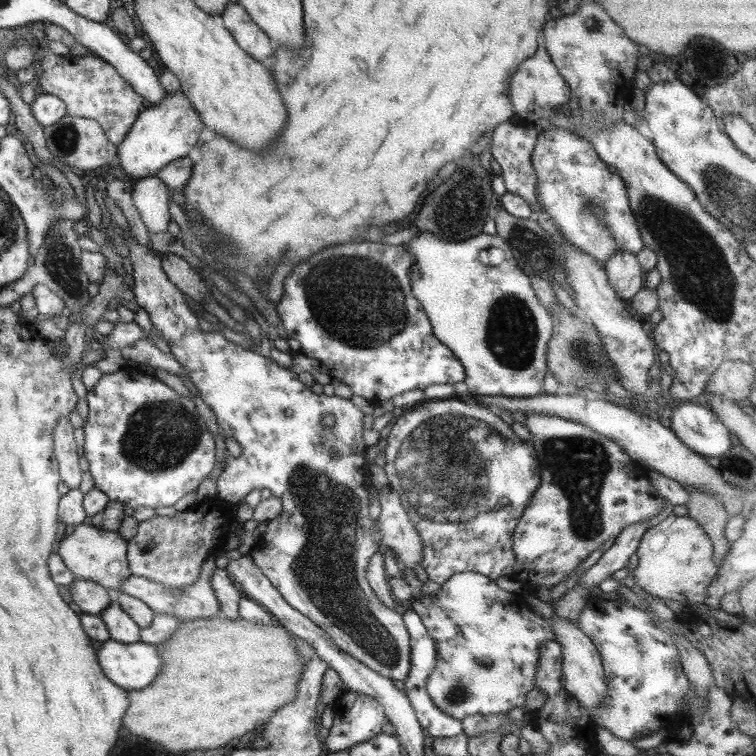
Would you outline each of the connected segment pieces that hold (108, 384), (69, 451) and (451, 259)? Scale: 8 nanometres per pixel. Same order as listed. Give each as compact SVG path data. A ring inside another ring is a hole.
M128 365L120 368L116 372L101 373L99 380L93 386L91 391L86 392L86 405L88 411L84 420L82 429L84 432L84 442L82 445L83 456L88 462L88 471L92 476L95 489L99 489L109 501L115 501L129 508L147 507L155 508L156 506L171 506L179 500L187 492L195 490L199 481L210 474L210 470L214 465L214 445L211 433L205 427L205 422L199 415L191 400L179 396L173 389L167 387L153 375L147 375L142 368Z
M65 415L60 416L52 430L52 449L58 462L60 482L69 489L77 489L81 480L82 471L77 463L77 448L72 424Z
M416 232L402 247L412 259L407 273L411 294L426 314L432 334L462 364L467 391L481 396L516 399L540 395L546 371L546 346L552 334L552 320L548 310L537 300L527 275L516 265L509 247L496 234L487 235L483 232L467 240L450 243L430 232ZM493 247L503 250L504 259L495 266L483 265L477 257L479 250Z

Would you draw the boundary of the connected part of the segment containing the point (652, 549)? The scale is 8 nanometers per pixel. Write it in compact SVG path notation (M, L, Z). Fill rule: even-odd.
M667 515L662 521L649 528L643 534L636 548L637 567L633 570L634 584L647 595L677 601L686 608L685 614L694 616L697 605L704 604L707 585L713 580L718 570L713 564L713 546L705 532L694 520L687 516Z

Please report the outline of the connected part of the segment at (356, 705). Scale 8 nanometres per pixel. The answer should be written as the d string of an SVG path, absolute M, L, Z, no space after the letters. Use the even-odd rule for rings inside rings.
M345 691L332 705L334 719L328 729L328 736L323 740L326 752L348 750L357 743L367 742L370 738L381 735L381 726L386 723L382 705L375 699L353 691Z

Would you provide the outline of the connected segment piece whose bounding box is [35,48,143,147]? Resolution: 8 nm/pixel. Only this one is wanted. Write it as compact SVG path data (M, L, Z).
M38 48L35 59L41 69L39 88L42 94L59 98L66 106L66 116L95 121L105 138L117 147L143 110L143 98L133 92L117 71L96 55L56 56L49 50Z

